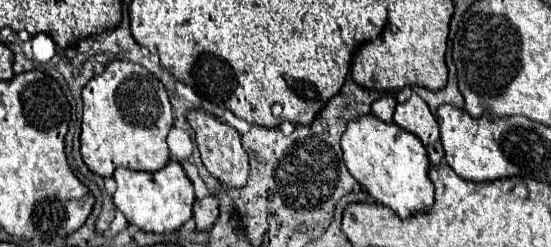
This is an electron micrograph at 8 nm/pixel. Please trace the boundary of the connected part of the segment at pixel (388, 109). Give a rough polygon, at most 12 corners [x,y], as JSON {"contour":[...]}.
{"contour":[[383,96],[371,106],[371,114],[391,122],[395,98]]}

